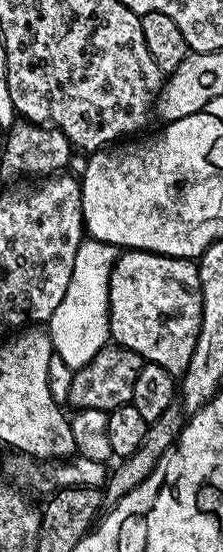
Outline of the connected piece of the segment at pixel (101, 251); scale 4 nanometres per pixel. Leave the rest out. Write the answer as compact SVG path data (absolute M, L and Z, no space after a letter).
M90 237L84 238L83 244L77 249L73 261L73 277L69 277L69 289L65 289L65 297L61 297L61 305L57 305L49 321L54 354L60 355L71 368L89 365L89 361L97 357L99 350L108 346L111 339L111 326L107 316L109 281L116 258L117 248Z

